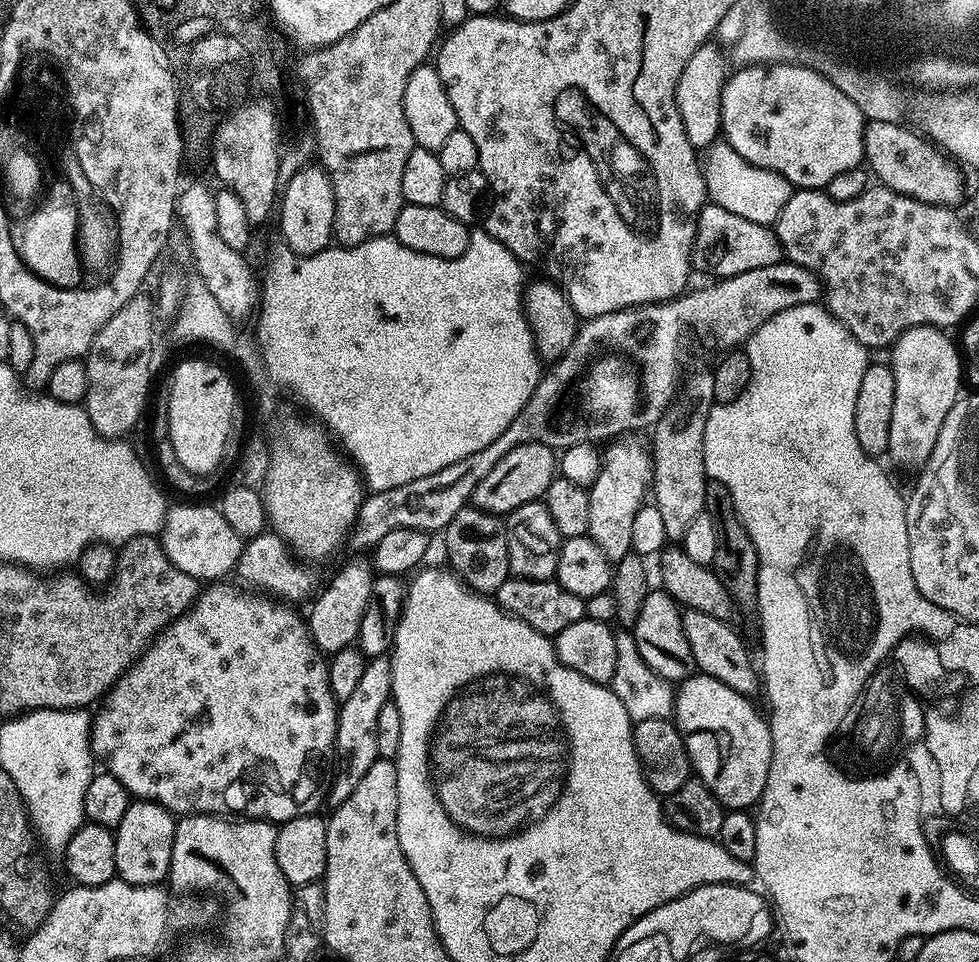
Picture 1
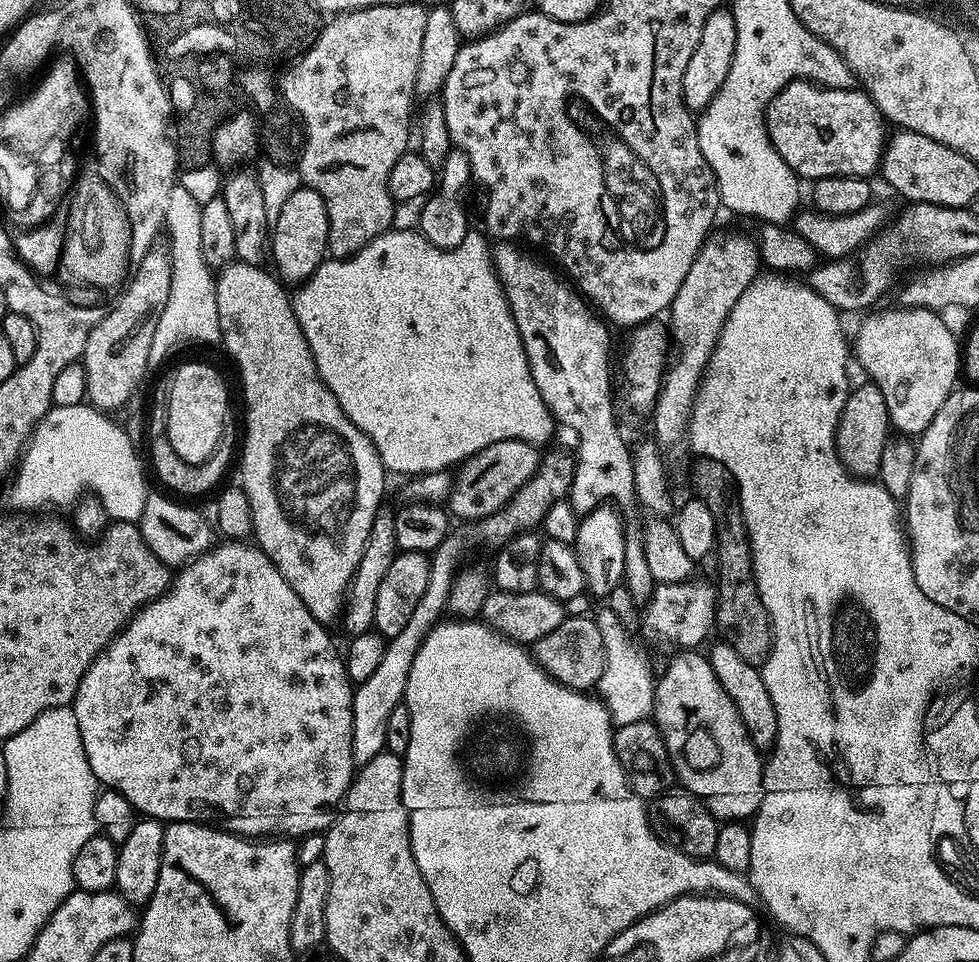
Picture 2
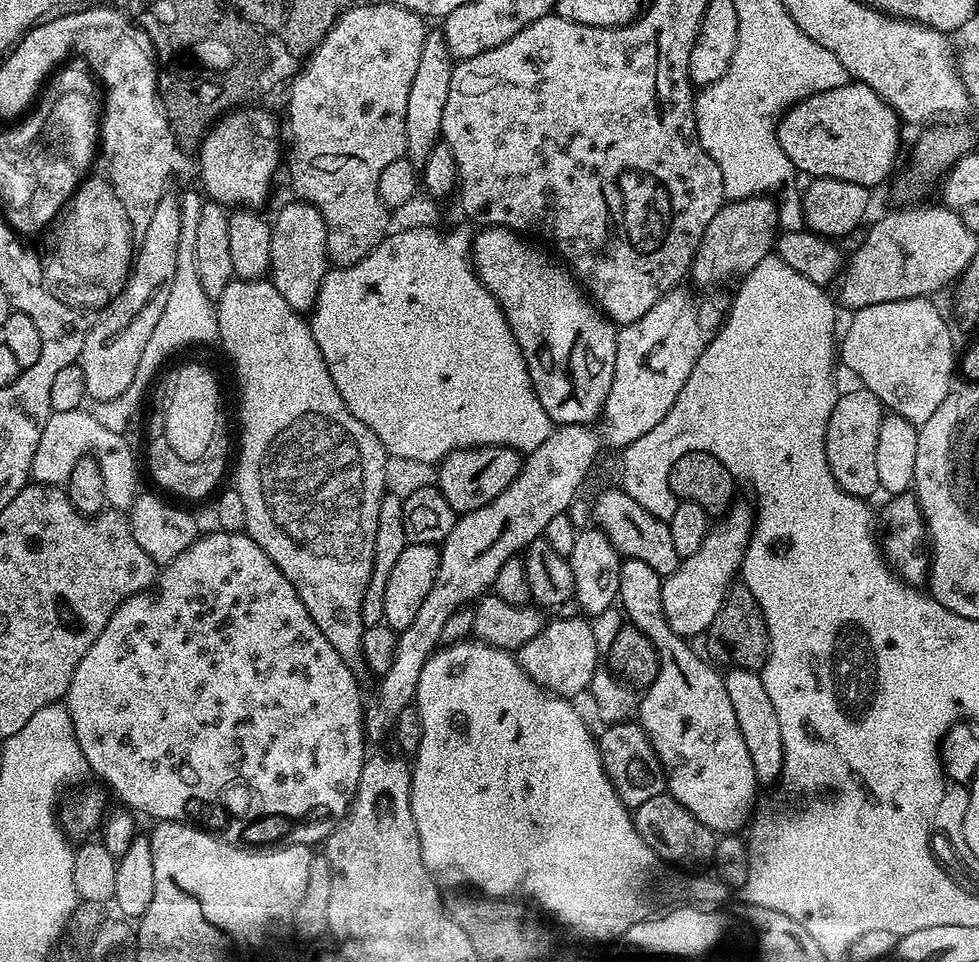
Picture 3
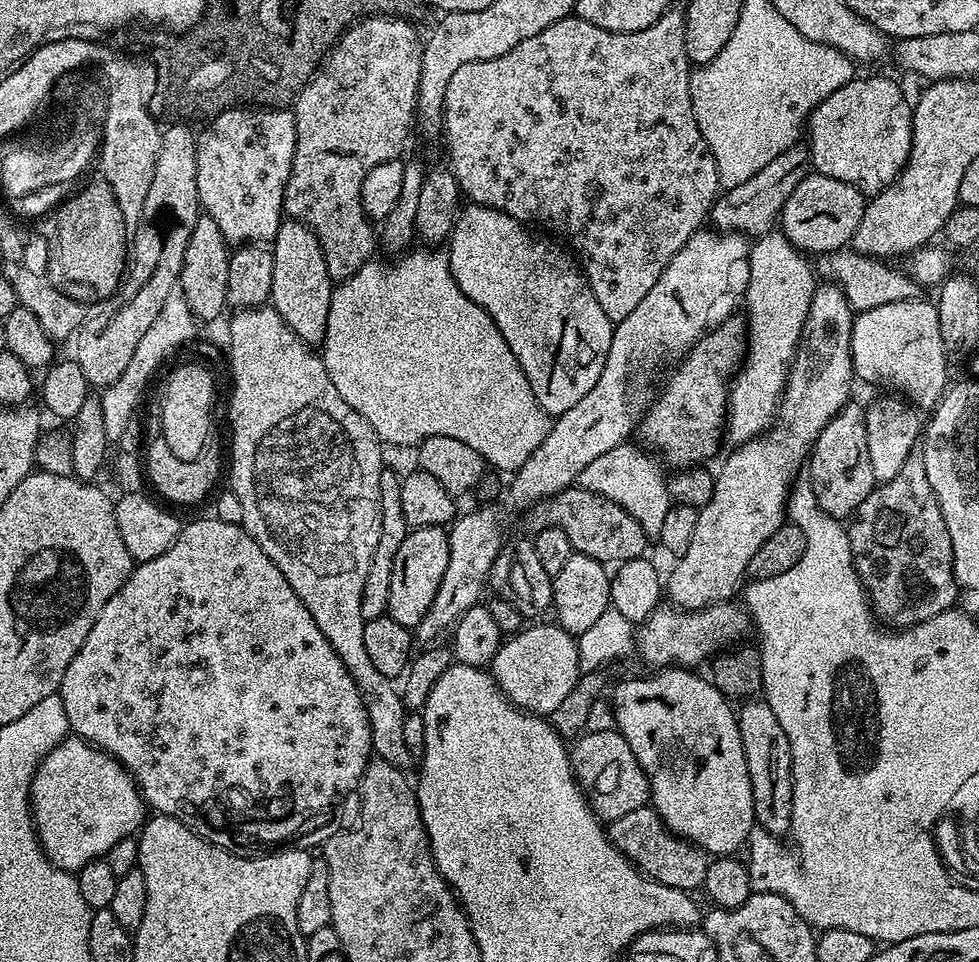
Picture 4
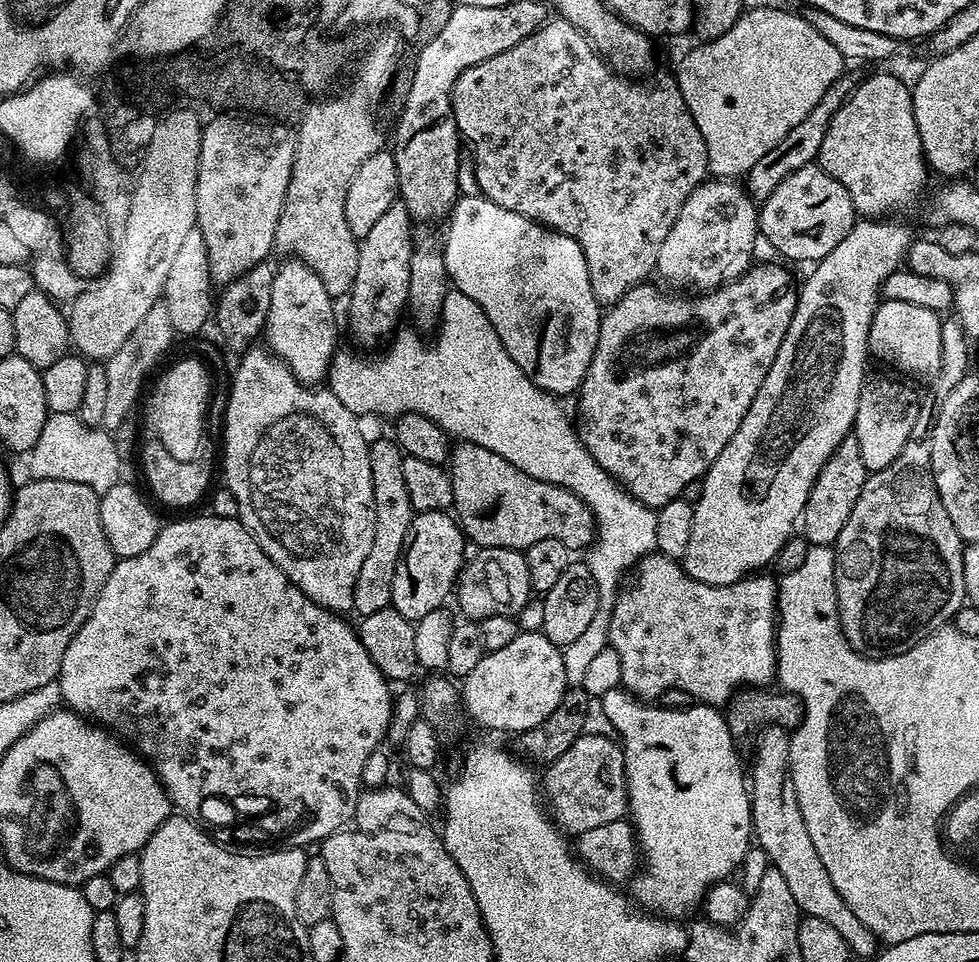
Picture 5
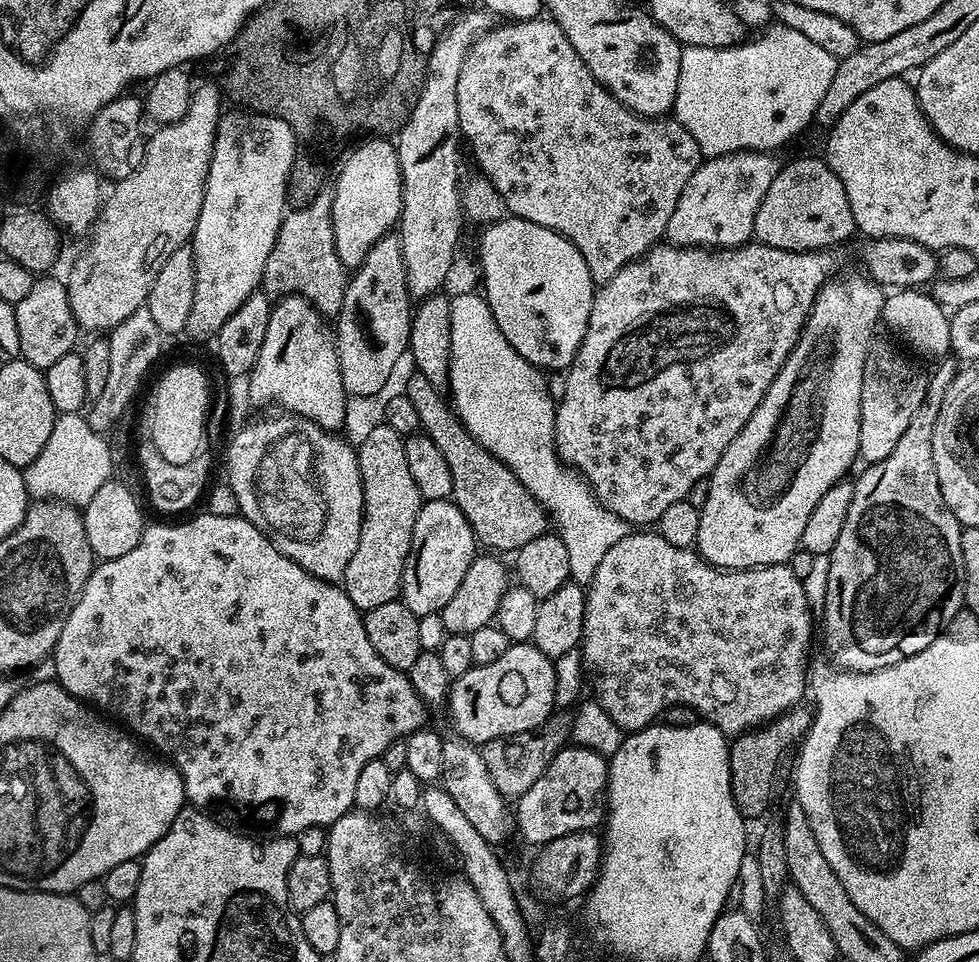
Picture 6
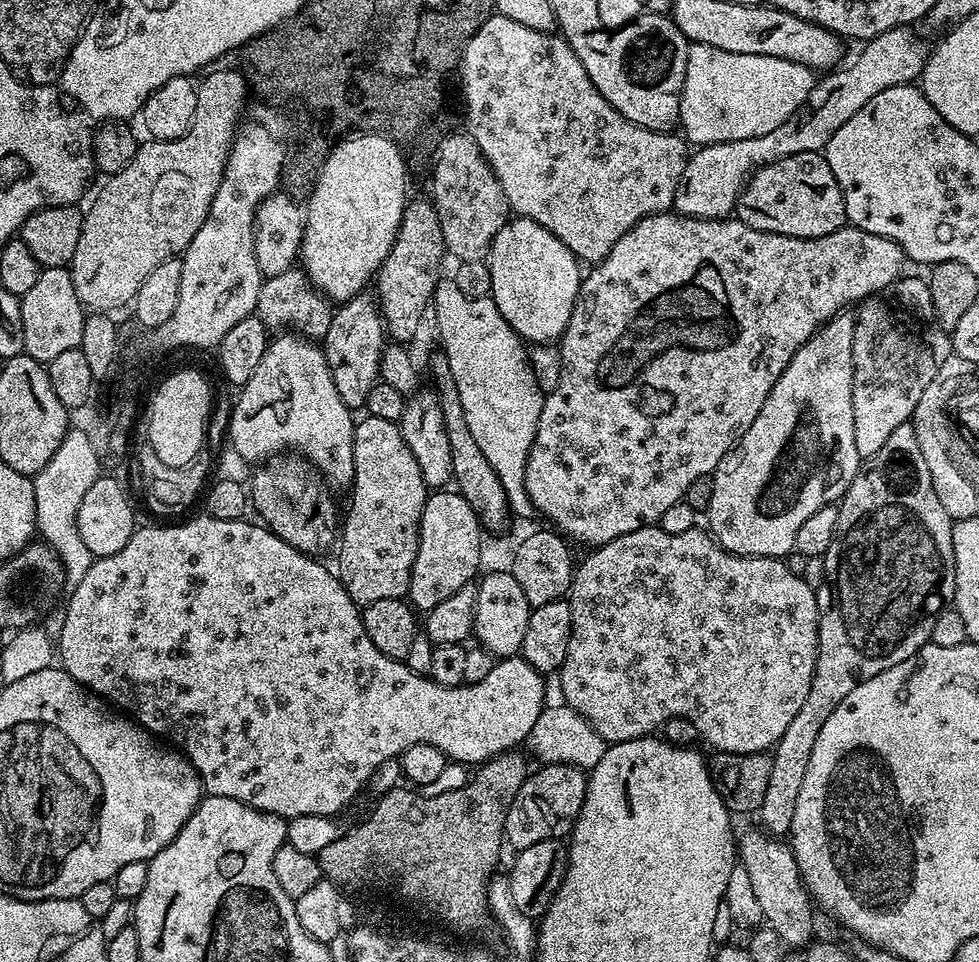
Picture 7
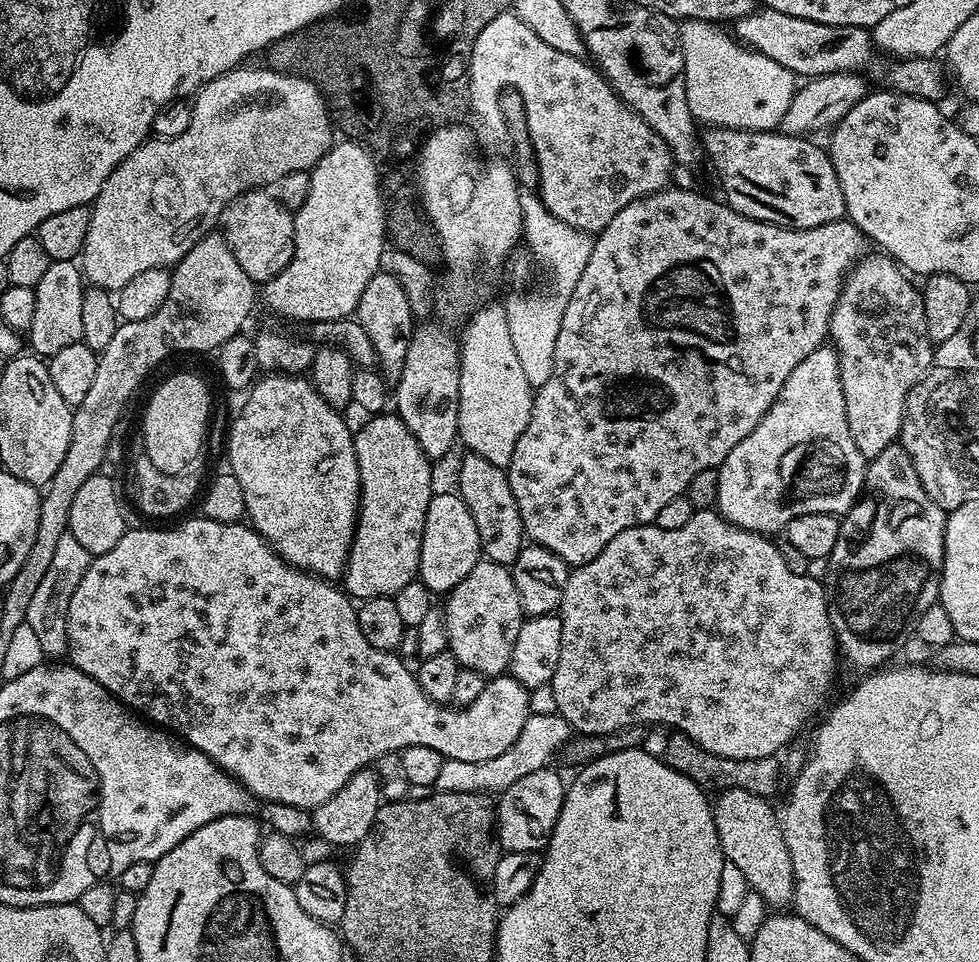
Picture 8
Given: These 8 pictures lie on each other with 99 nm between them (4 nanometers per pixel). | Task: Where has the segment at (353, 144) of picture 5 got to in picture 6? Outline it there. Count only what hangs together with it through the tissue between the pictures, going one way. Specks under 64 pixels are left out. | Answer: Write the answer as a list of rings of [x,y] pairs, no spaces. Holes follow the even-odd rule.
[[[327,191],[320,192],[309,204],[296,208],[287,213],[274,242],[274,250],[266,258],[262,290],[269,298],[282,296],[305,296],[318,311],[326,318],[335,318],[340,315],[342,302],[346,298],[346,290],[350,279],[349,269],[338,258],[334,246],[334,230],[332,229],[332,197]]]

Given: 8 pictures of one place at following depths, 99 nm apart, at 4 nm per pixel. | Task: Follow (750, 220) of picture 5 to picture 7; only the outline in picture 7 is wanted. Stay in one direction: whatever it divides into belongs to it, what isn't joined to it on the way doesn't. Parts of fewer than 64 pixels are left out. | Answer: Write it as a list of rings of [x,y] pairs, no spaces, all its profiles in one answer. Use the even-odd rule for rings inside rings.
[[[908,26],[891,28],[878,34],[873,40],[867,41],[861,47],[864,49],[861,50],[860,57],[849,68],[840,66],[821,75],[808,95],[807,104],[800,109],[798,115],[791,116],[789,120],[782,122],[782,126],[770,130],[770,134],[762,134],[758,138],[742,138],[741,140],[729,138],[721,144],[705,144],[697,147],[689,155],[686,166],[682,170],[682,178],[678,178],[678,190],[674,194],[675,211],[682,216],[697,216],[703,220],[731,217],[736,211],[736,201],[740,199],[741,190],[748,183],[748,177],[757,168],[764,168],[776,160],[790,158],[794,154],[823,153],[834,130],[838,130],[838,126],[843,126],[845,122],[850,122],[850,118],[854,118],[854,114],[858,114],[858,110],[862,110],[862,106],[866,106],[866,102],[870,102],[870,98],[874,98],[874,94],[882,94],[882,90],[890,90],[890,86],[902,86],[919,81],[920,73],[923,72],[924,64],[929,58],[930,48],[929,45],[924,45],[924,40],[918,33],[912,31],[916,30]]]

